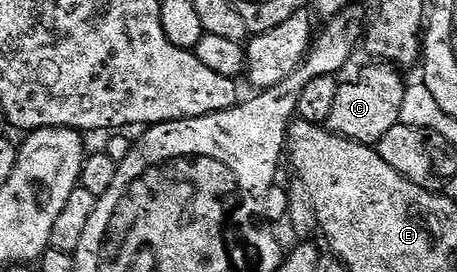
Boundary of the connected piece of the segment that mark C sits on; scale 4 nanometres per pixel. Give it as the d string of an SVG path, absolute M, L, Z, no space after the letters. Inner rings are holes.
M373 62L370 65L370 68L358 74L357 80L349 80L346 84L344 81L338 87L335 107L331 109L327 127L336 136L373 146L383 138L383 134L387 134L387 130L391 130L391 126L401 123L403 94L407 84L401 81L402 73L396 67L384 62Z

